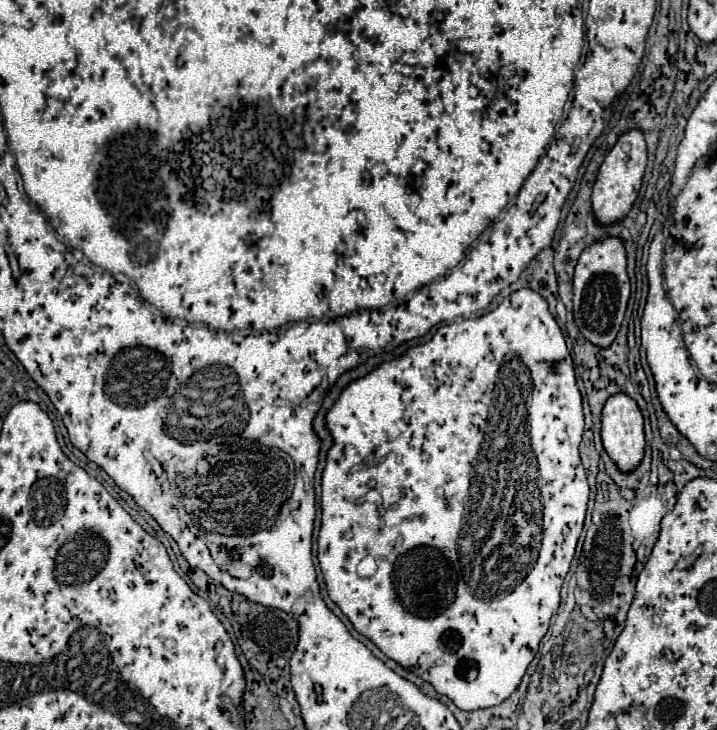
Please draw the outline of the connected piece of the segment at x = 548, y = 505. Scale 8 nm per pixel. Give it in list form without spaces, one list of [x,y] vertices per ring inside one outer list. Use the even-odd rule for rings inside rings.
[[[521,288],[509,294],[507,298],[503,298],[503,302],[493,312],[487,312],[481,318],[459,320],[437,328],[435,336],[429,342],[421,346],[413,346],[403,356],[383,362],[367,376],[349,382],[341,390],[339,398],[333,402],[331,410],[327,412],[325,428],[329,430],[333,444],[327,450],[327,466],[323,470],[323,482],[321,482],[323,492],[321,492],[321,530],[317,538],[317,546],[319,546],[317,560],[325,578],[329,598],[341,608],[341,612],[351,620],[353,628],[359,634],[367,636],[387,658],[395,660],[401,668],[409,668],[425,682],[429,682],[441,696],[447,696],[459,710],[471,712],[471,710],[501,704],[521,684],[527,666],[535,658],[541,638],[547,634],[549,620],[559,608],[559,590],[563,586],[563,580],[573,560],[575,544],[583,528],[587,500],[589,500],[587,474],[577,450],[583,436],[581,392],[577,388],[575,368],[573,368],[571,354],[565,346],[563,332],[555,322],[555,318],[551,316],[547,300],[531,288]],[[523,404],[527,408],[527,436],[531,444],[523,444]],[[369,490],[379,490],[383,498],[381,506],[373,502],[355,506],[355,500],[365,496]],[[401,490],[405,490],[405,498],[399,496]]]

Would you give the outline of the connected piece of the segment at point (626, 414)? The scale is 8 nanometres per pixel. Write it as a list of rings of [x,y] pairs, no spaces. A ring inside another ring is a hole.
[[[619,392],[605,402],[601,436],[607,454],[623,472],[639,464],[645,450],[643,416],[631,396]]]

